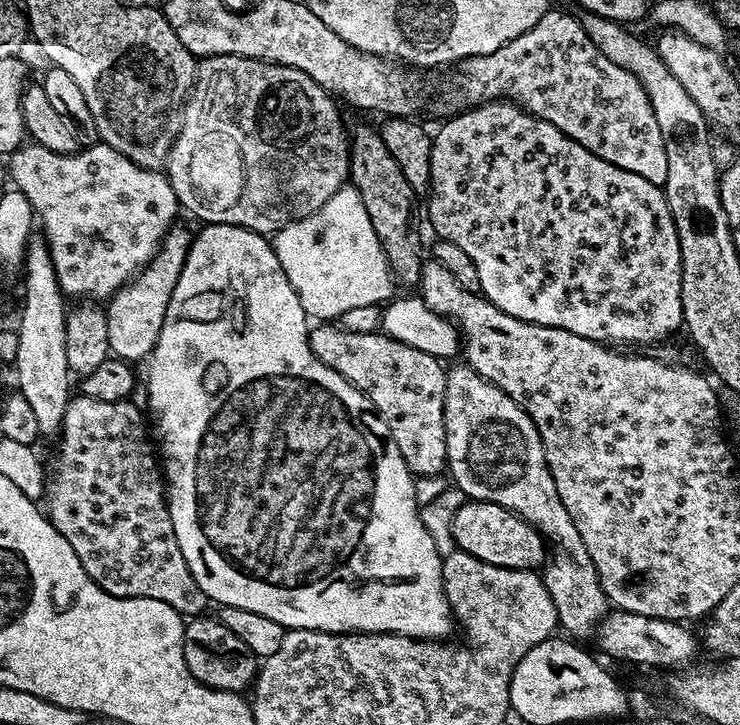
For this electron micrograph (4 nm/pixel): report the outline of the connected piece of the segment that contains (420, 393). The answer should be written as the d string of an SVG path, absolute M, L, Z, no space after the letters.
M320 322L309 327L308 341L318 362L330 366L330 370L338 370L346 382L370 398L376 415L383 416L413 477L438 476L445 471L448 455L444 399L448 373L441 361L381 331L358 334L341 328L336 322Z

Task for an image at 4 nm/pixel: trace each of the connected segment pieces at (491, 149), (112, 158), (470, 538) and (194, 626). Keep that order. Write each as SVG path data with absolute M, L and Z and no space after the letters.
M491 100L489 104L477 104L448 118L448 121L437 132L434 132L432 136L430 172L432 174L432 181L426 198L428 198L428 220L432 223L433 230L437 232L435 235L441 240L454 242L454 246L460 247L461 250L466 250L466 255L474 261L474 266L478 270L480 292L484 299L489 300L494 306L498 306L498 310L502 310L514 318L525 320L531 324L541 324L542 326L554 326L562 330L570 330L570 334L578 334L582 338L590 338L591 340L599 340L601 342L611 342L616 346L624 346L620 344L656 344L659 340L664 340L667 336L674 335L676 331L681 331L684 322L684 311L682 310L682 282L680 281L680 239L678 238L678 230L674 226L674 218L670 214L670 206L666 202L661 185L654 182L646 182L646 178L638 178L638 174L630 174L602 158L598 158L598 154L590 154L590 150L586 150L586 146L582 146L578 142L574 142L574 138L562 134L562 130L558 130L558 126L550 126L550 122L546 122L537 116L529 116L523 108L503 100Z
M28 142L11 153L9 160L12 160L9 162L8 168L12 171L13 182L16 183L13 184L15 191L26 194L26 198L30 202L35 219L38 221L39 231L42 233L45 242L48 243L50 258L54 262L54 274L58 278L58 286L65 297L91 298L96 302L107 301L123 284L127 284L141 268L148 265L150 258L160 249L162 238L168 233L169 228L177 223L176 212L178 213L178 205L176 195L170 186L167 175L163 171L154 168L138 166L134 162L130 162L130 158L118 154L118 150L114 150L105 144L97 142L81 147L74 152L55 152L54 150L46 150L46 146L41 144Z
M468 500L454 514L452 542L459 551L503 568L536 570L546 560L546 541L534 525L526 523L517 512L485 500Z
M201 614L189 619L184 625L182 650L186 666L199 684L238 693L253 687L258 671L258 657L250 650L250 646L246 646L246 642L242 642L242 638L238 638L238 634L230 634L219 618L212 617L211 620L208 614Z

